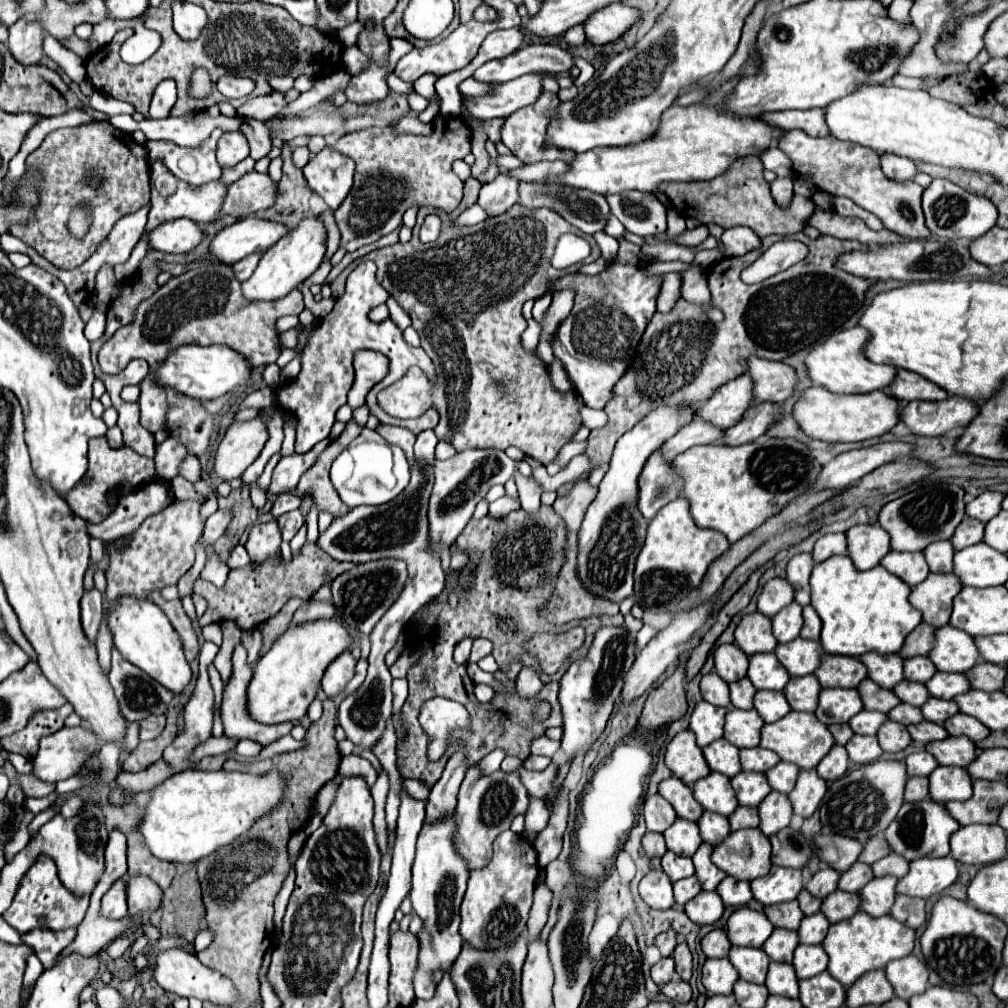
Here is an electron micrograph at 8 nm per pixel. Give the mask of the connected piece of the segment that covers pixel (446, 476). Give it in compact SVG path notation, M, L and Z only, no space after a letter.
M469 448L457 452L449 460L443 462L435 460L435 486L429 502L431 540L435 548L439 546L439 542L451 546L471 520L477 502L485 498L491 486L505 484L513 476L513 470L515 470L515 460L511 460L503 450L495 448Z

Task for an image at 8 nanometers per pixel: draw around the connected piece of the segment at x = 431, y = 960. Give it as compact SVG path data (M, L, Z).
M453 816L443 818L437 824L423 824L423 830L417 840L417 856L413 864L413 886L411 886L411 904L413 910L423 920L423 930L419 930L419 964L413 976L413 988L415 998L431 1000L437 990L437 982L433 980L433 974L441 970L443 974L453 966L455 958L461 952L463 938L459 934L459 906L467 888L469 870L467 862L459 858L455 846L453 846Z

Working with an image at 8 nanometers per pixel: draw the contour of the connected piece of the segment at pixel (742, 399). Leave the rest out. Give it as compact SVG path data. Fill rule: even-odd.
M741 374L739 378L721 386L703 406L697 408L697 418L721 428L735 426L751 408L751 404L755 404L751 380L753 378L749 374Z

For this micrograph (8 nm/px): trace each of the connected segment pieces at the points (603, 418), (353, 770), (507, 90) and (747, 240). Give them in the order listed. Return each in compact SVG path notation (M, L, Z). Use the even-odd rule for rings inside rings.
M583 406L581 410L581 416L583 416L583 424L593 430L593 428L603 428L607 424L607 414L605 410L591 410L587 406Z
M349 754L349 756L341 758L339 774L341 776L363 776L369 786L373 786L375 780L377 780L377 772L369 764L369 760L365 760L365 758L357 756L357 754Z
M525 74L525 76L519 76L515 80L509 80L497 86L491 94L483 98L469 98L467 108L479 120L501 118L501 116L513 114L519 108L533 104L541 92L543 92L541 76Z
M747 226L729 228L721 236L721 244L725 248L725 256L743 256L751 250L761 248L761 238Z

